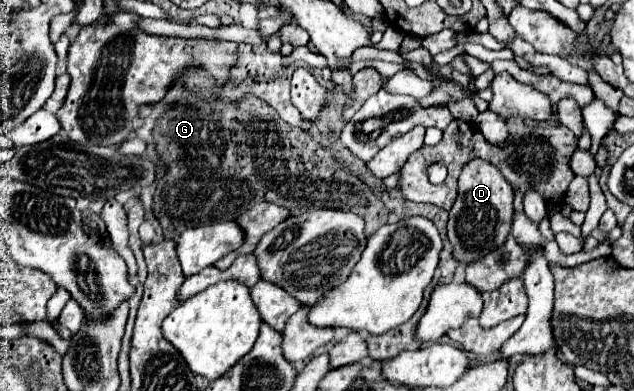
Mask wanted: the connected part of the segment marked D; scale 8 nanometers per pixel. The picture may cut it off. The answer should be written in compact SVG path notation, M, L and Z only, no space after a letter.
M469 161L459 175L459 193L449 211L447 235L453 245L453 255L461 263L477 261L485 253L501 247L511 233L511 217L513 217L513 189L509 181L501 175L501 171L483 161Z

